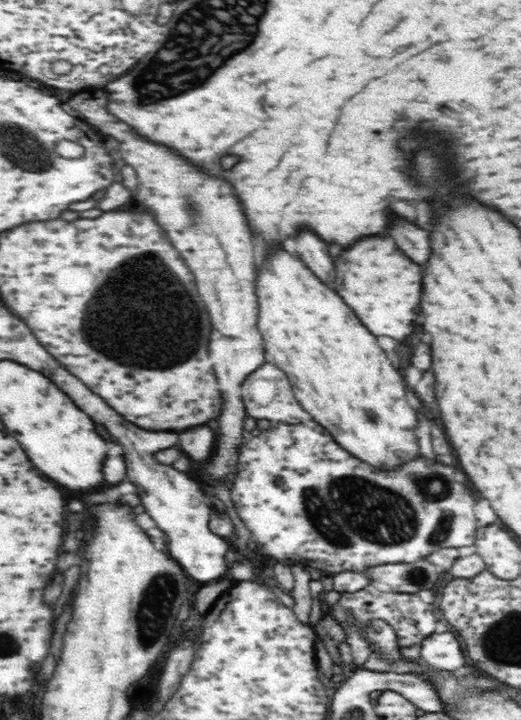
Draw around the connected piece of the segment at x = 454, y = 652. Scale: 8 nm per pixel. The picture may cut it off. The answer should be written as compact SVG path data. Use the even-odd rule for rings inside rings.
M435 632L423 638L420 644L420 654L423 662L427 666L445 670L445 672L454 672L454 670L464 668L464 656L460 642L454 633Z

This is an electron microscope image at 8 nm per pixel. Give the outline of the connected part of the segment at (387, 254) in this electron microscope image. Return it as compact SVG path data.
M392 238L362 240L352 252L354 254L348 254L352 260L340 264L346 272L346 284L338 284L338 292L374 336L390 336L394 340L408 338L414 332L420 314L422 268L406 258Z

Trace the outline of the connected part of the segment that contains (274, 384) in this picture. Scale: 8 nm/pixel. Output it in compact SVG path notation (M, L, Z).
M264 364L255 370L254 374L250 374L246 382L242 382L242 404L246 406L248 418L256 418L256 420L294 424L294 422L302 422L308 416L296 402L288 376L274 364Z

